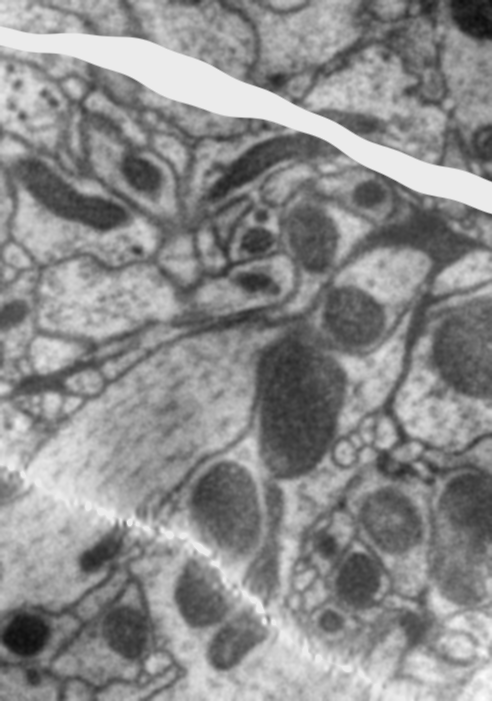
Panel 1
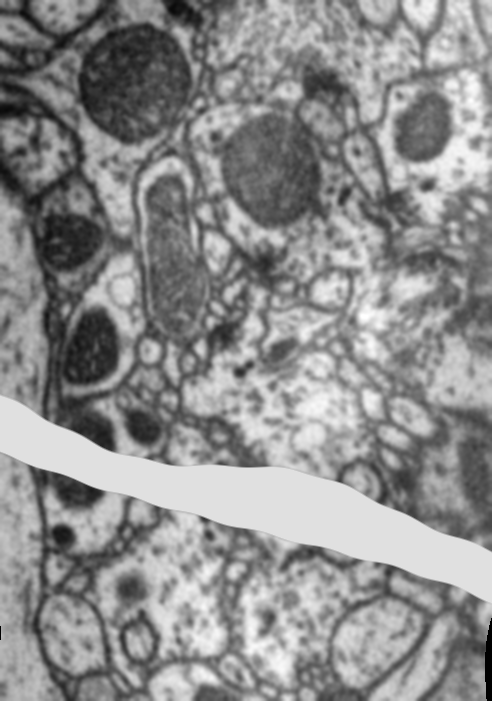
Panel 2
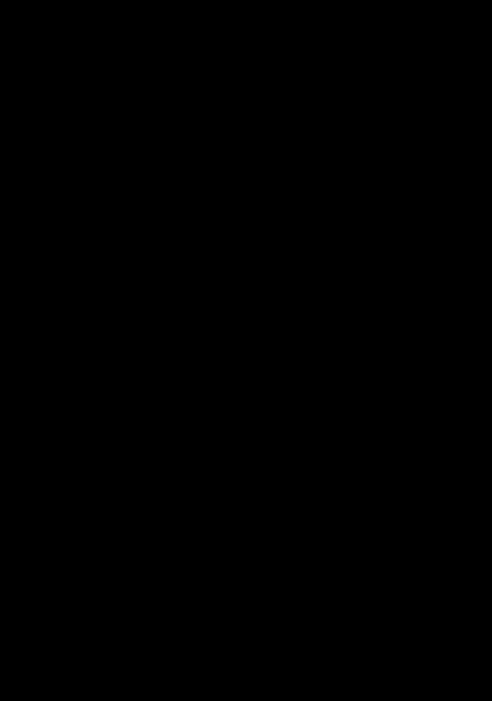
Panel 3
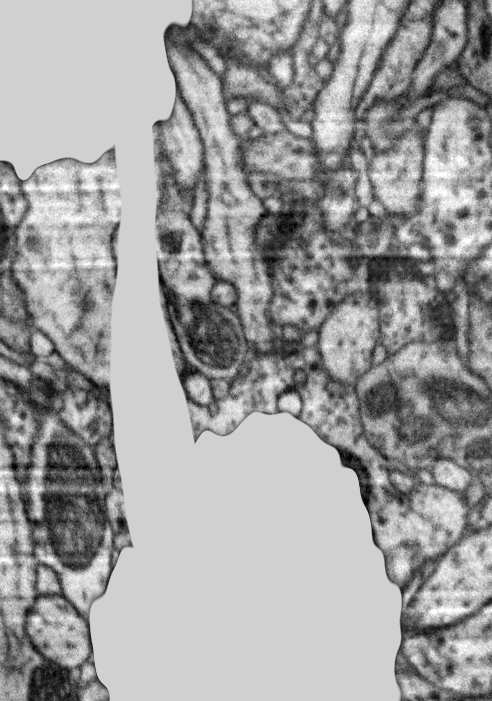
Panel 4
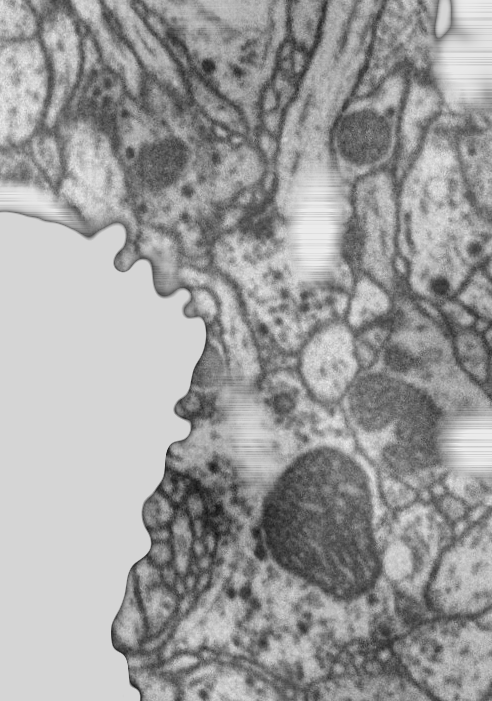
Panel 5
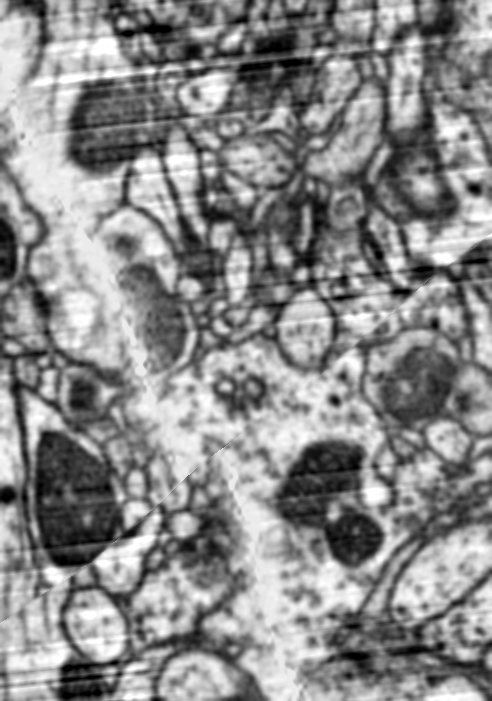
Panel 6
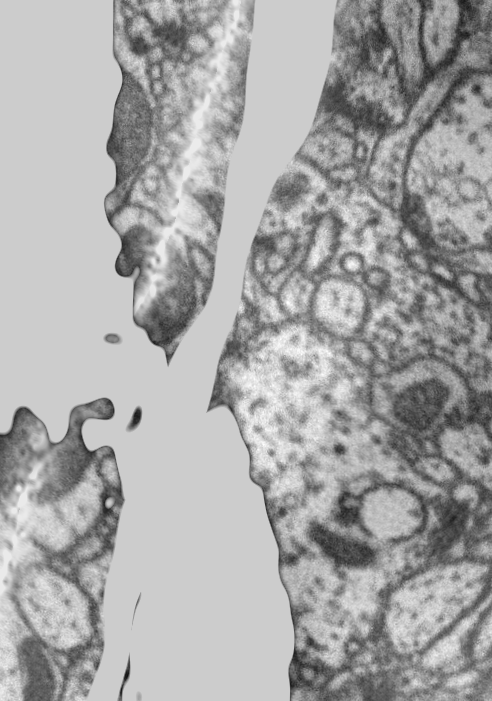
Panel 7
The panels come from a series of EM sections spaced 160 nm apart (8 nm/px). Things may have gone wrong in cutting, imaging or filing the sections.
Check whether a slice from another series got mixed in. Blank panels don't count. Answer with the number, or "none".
1

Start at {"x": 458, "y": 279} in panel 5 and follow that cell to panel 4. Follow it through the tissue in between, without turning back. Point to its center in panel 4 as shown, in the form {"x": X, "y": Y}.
{"x": 465, "y": 205}

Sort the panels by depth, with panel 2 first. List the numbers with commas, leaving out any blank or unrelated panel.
2, 7, 6, 4, 5

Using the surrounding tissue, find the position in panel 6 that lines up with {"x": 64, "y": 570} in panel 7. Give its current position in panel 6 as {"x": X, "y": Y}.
{"x": 109, "y": 587}

